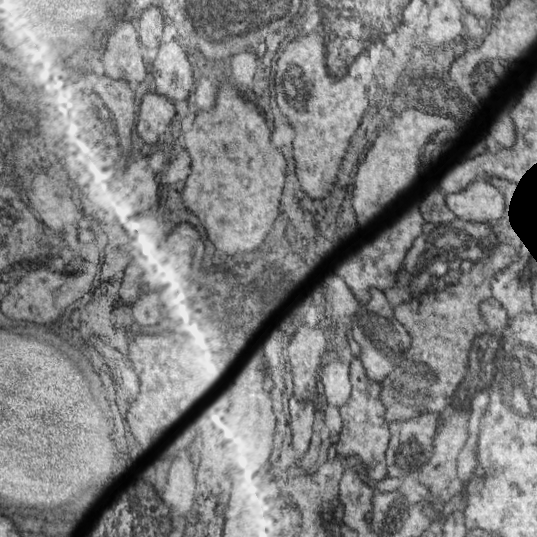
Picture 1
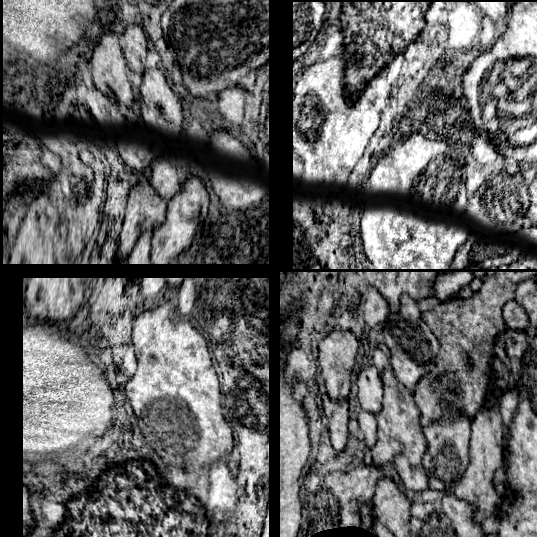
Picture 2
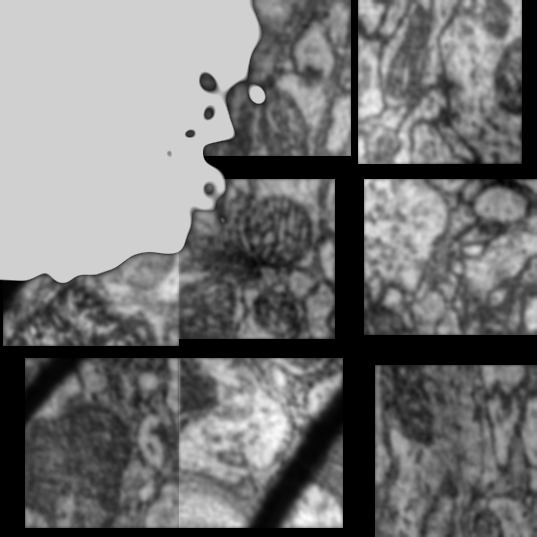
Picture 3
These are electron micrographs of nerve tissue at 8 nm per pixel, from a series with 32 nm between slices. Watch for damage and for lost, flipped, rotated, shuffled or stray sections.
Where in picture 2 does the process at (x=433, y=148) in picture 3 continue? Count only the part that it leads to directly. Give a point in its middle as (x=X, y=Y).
(x=469, y=532)

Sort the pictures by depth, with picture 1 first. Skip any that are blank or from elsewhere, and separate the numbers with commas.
1, 2, 3

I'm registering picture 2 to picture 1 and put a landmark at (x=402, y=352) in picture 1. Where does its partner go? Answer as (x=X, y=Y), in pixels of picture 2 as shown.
(x=431, y=355)

